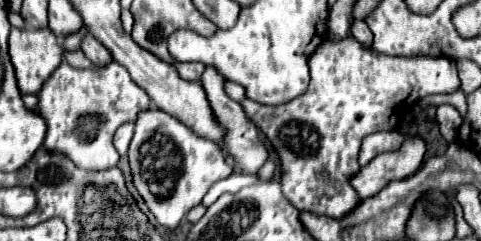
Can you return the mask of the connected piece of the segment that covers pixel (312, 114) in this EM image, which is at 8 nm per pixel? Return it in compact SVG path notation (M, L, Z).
M348 37L348 39L340 39L340 41L324 41L310 57L310 87L304 95L292 99L290 103L286 105L278 105L278 107L266 107L266 105L256 105L254 101L248 101L244 99L240 105L244 107L244 113L246 117L266 135L266 139L272 143L278 159L280 159L280 179L282 179L282 193L284 197L298 209L298 211L310 211L310 213L318 213L318 215L326 215L326 217L332 217L332 219L342 219L346 217L348 213L352 213L358 205L360 205L360 195L354 191L350 179L360 171L360 165L358 165L358 149L360 149L360 143L362 139L368 135L368 133L376 133L376 131L388 131L388 129L396 129L400 125L400 121L404 119L406 113L412 111L414 103L426 95L432 95L432 93L452 93L460 87L460 79L458 79L458 71L456 71L456 63L448 57L432 57L432 55L414 55L414 57L392 57L392 55L384 55L384 53L372 53L370 49L362 47L354 37Z

